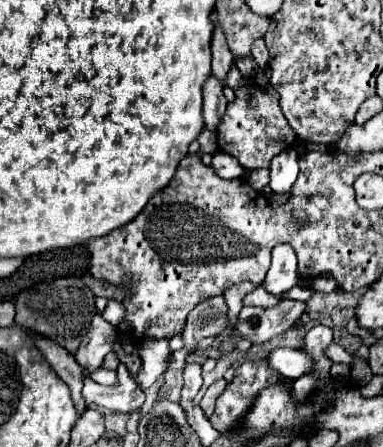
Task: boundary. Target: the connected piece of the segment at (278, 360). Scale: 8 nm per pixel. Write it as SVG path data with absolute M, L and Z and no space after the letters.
M276 348L268 356L268 366L274 368L278 374L284 378L298 378L304 372L312 370L310 358L302 350L292 350L292 348Z

